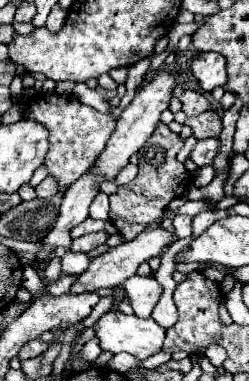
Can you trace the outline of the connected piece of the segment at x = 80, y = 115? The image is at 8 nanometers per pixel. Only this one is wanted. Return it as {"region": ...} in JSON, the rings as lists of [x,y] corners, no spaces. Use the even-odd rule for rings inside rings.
{"region":[[[42,92],[34,94],[24,110],[24,120],[36,120],[50,132],[48,136],[48,154],[44,160],[44,166],[48,168],[48,176],[58,180],[60,188],[68,188],[76,178],[86,174],[100,154],[104,150],[104,142],[108,142],[116,120],[108,114],[100,114],[98,110],[82,104],[74,94],[56,94],[56,92]]]}

